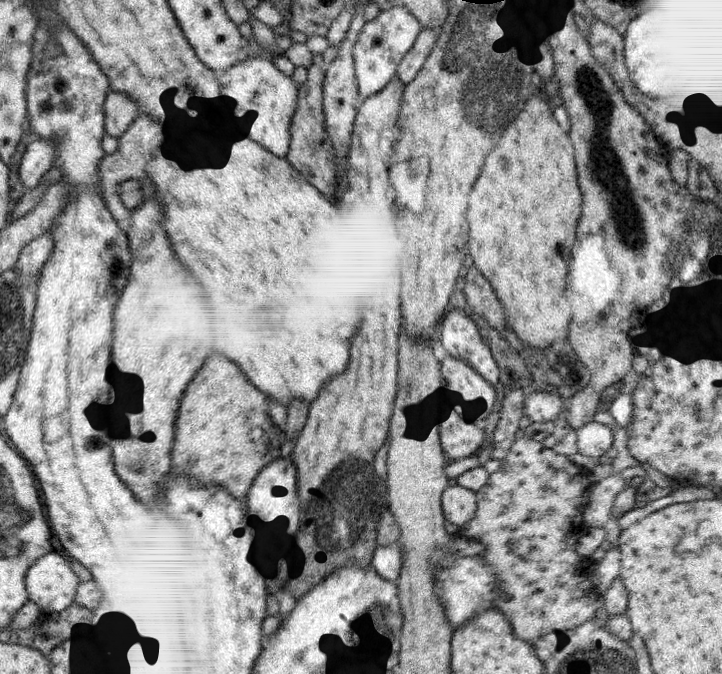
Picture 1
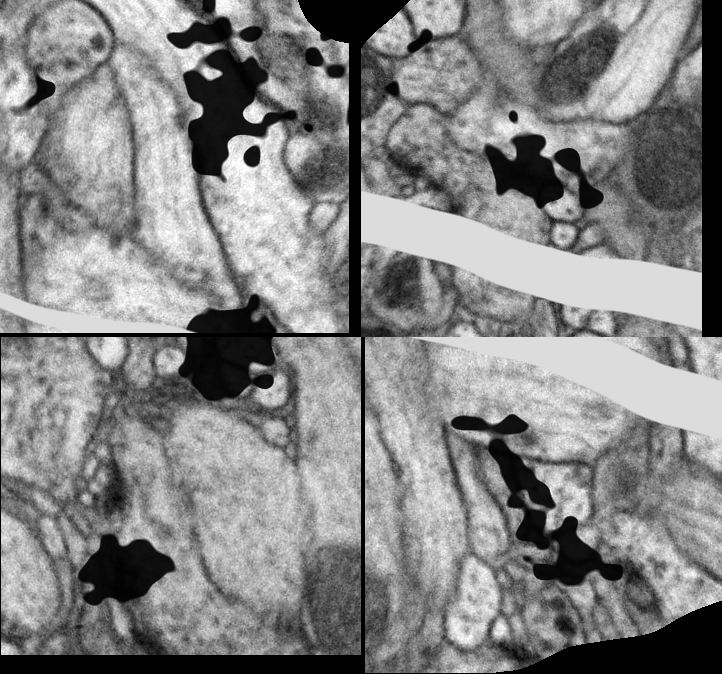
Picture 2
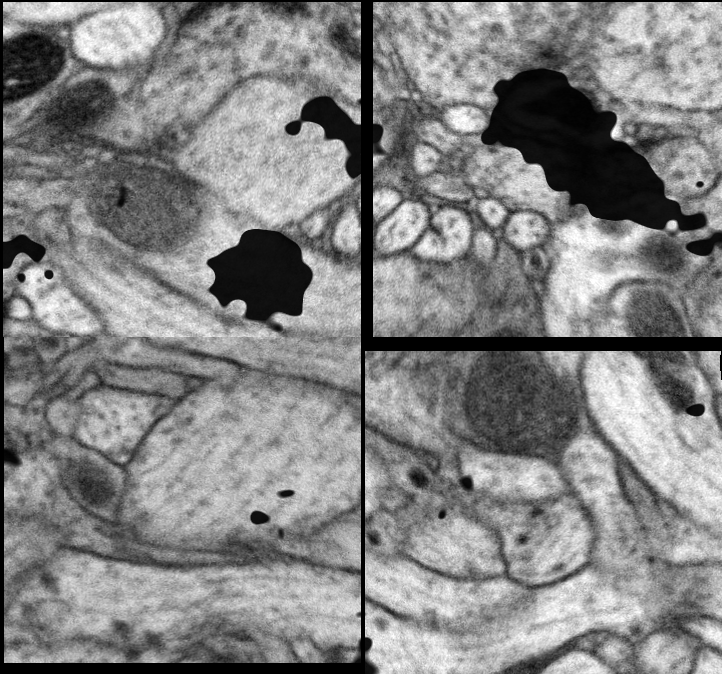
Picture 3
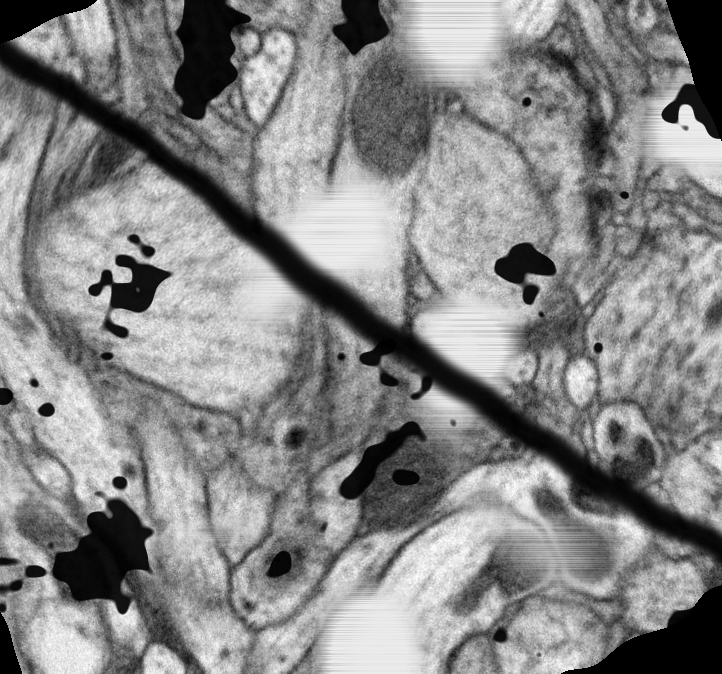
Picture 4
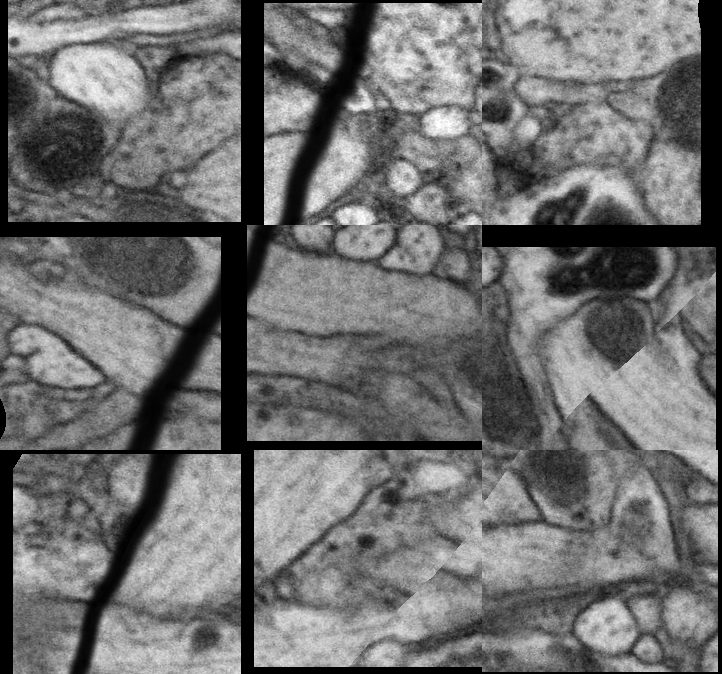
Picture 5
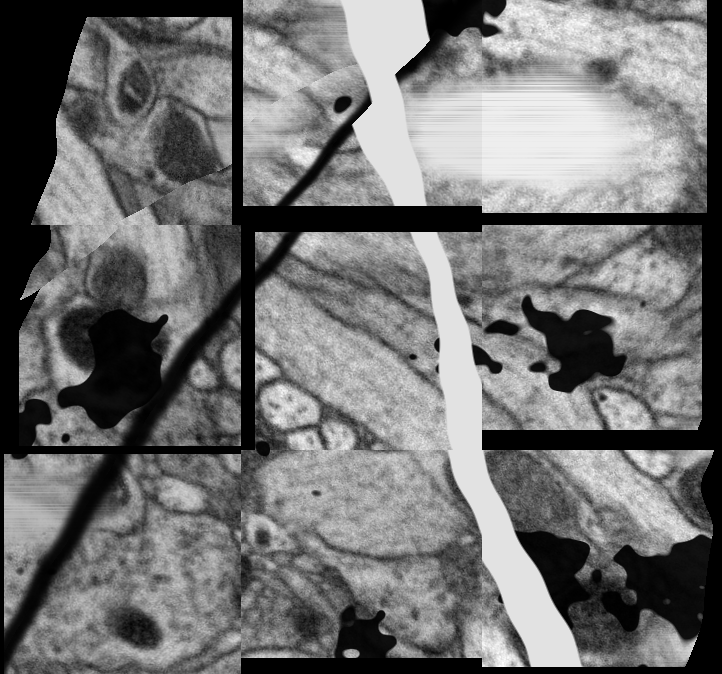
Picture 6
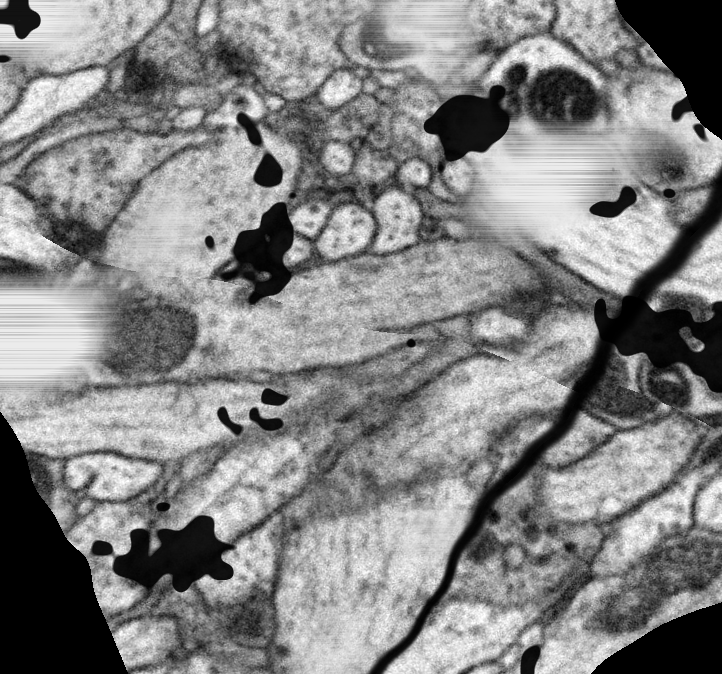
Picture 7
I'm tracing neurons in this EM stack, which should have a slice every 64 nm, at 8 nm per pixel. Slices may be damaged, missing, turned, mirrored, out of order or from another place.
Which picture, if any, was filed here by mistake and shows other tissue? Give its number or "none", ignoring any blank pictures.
none

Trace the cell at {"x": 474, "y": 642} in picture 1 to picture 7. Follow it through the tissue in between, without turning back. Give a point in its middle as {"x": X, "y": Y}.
{"x": 588, "y": 14}

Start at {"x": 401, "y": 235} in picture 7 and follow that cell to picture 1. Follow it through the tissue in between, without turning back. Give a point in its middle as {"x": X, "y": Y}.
{"x": 460, "y": 439}

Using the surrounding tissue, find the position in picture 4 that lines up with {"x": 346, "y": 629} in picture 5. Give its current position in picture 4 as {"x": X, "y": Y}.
{"x": 91, "y": 442}

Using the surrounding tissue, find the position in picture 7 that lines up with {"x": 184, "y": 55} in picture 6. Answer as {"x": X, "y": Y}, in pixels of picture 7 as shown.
{"x": 683, "y": 462}

